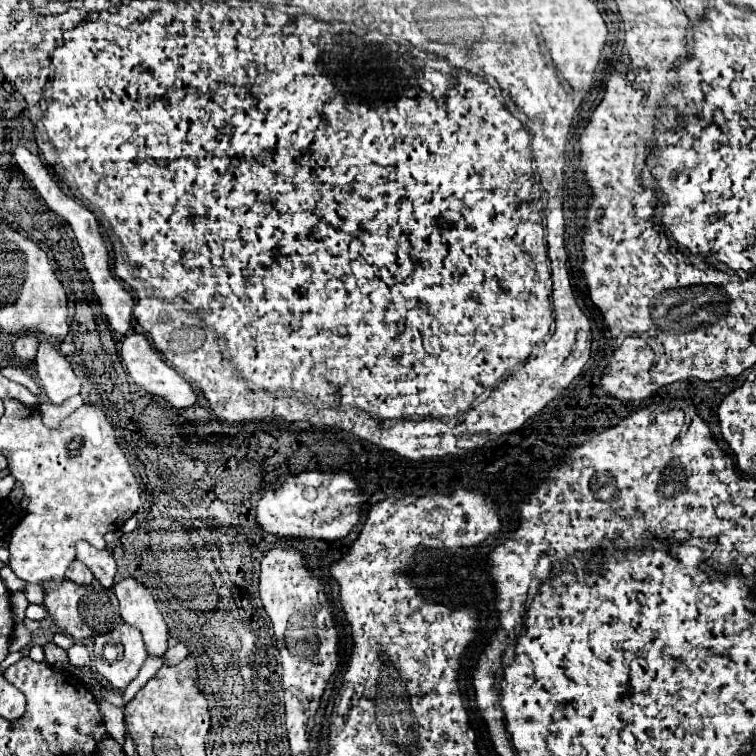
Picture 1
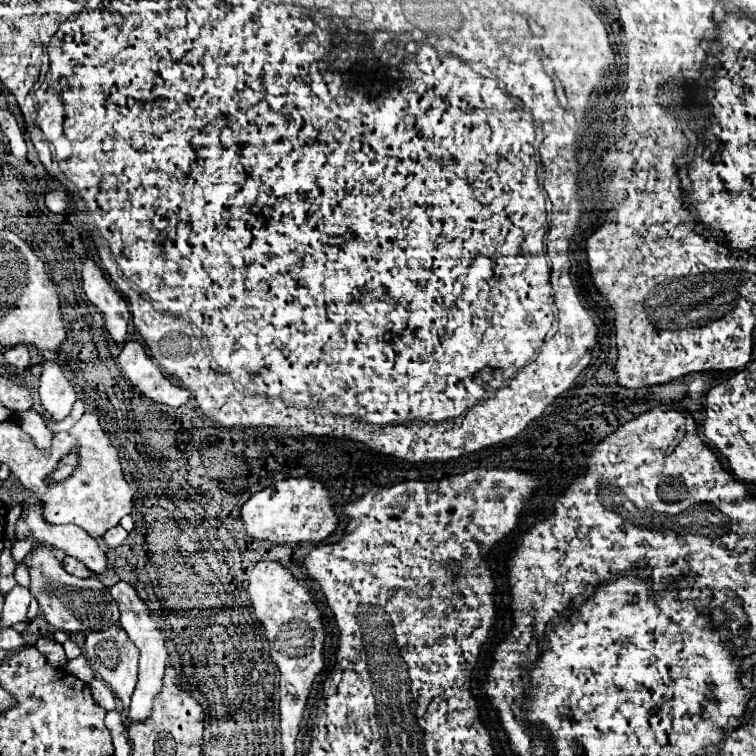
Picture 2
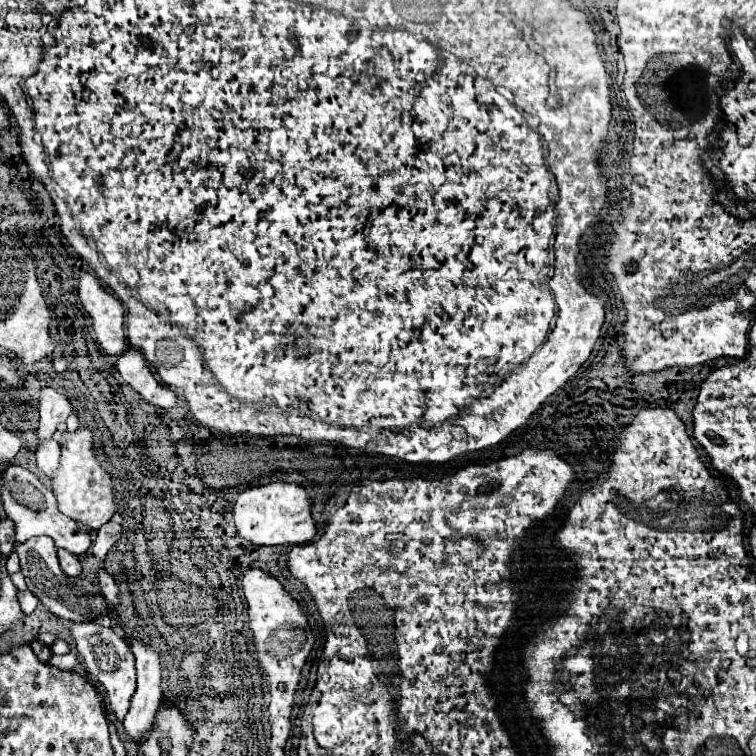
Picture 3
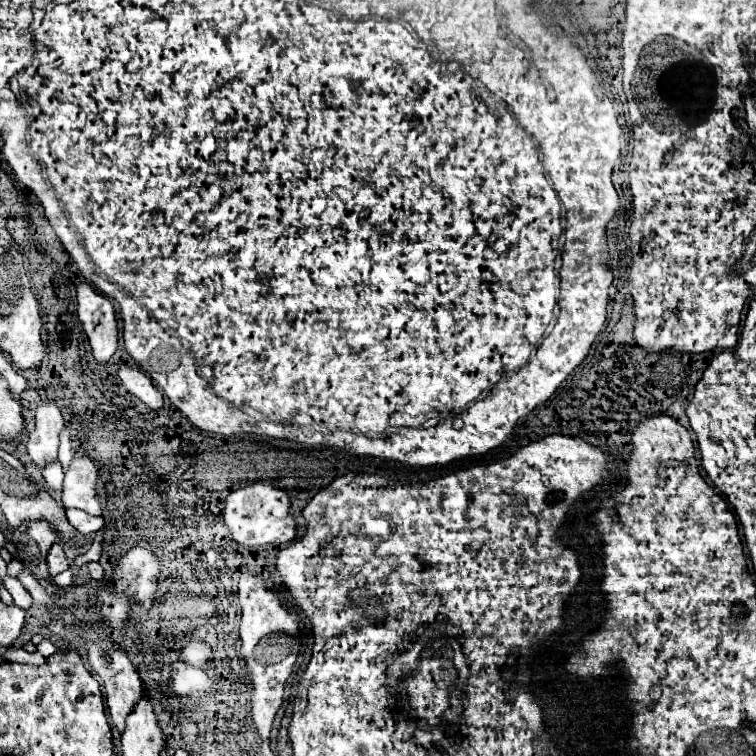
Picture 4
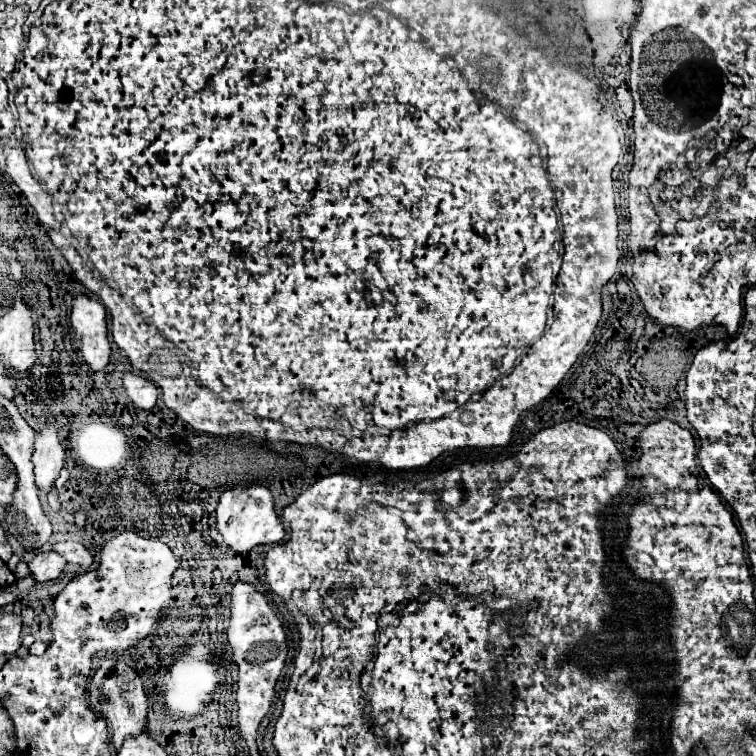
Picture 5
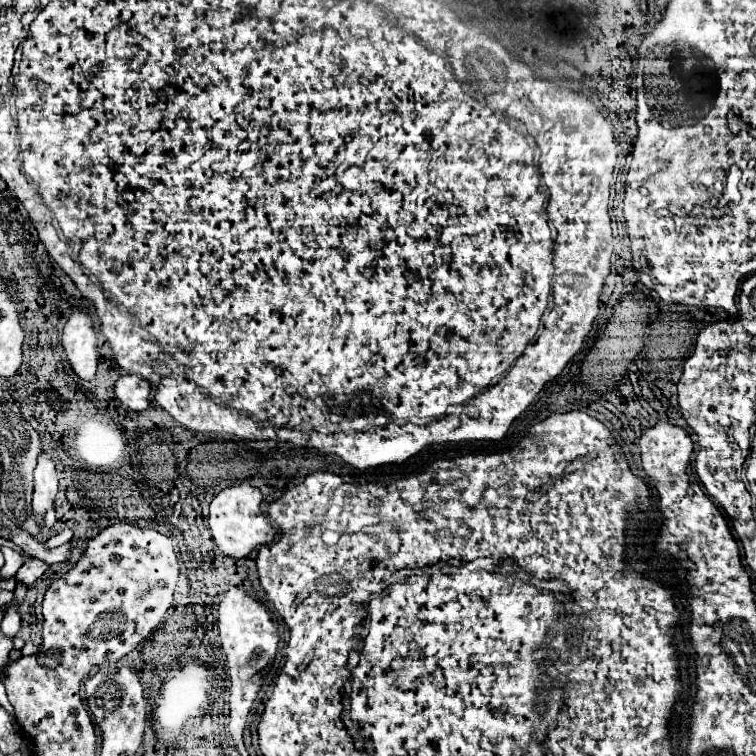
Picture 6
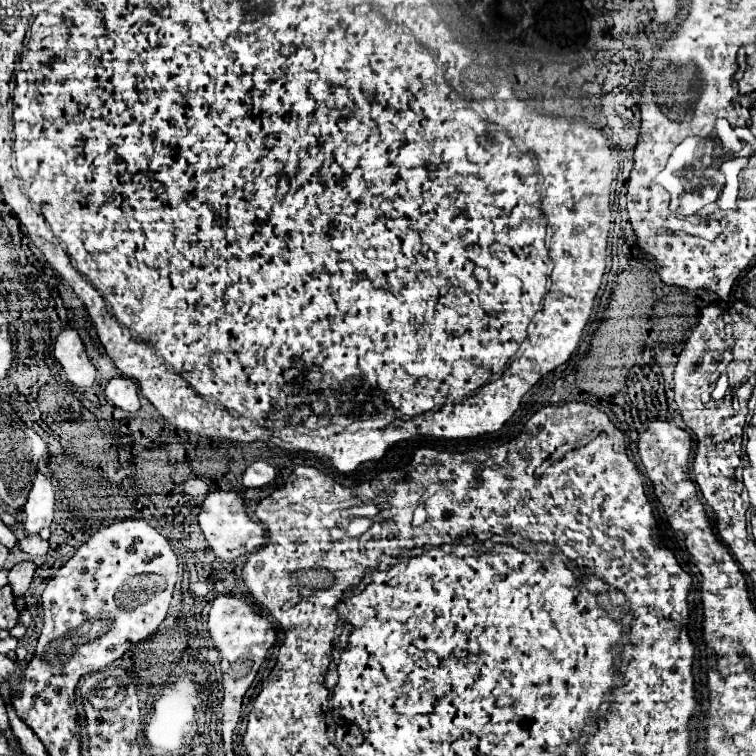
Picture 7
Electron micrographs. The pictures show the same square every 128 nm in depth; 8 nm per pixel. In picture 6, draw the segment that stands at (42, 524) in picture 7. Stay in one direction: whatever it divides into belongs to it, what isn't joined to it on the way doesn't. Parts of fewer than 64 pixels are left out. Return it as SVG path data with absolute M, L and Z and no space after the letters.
M42 452L38 458L38 466L34 470L34 498L32 512L34 516L46 516L46 512L54 506L54 498L58 492L58 476L50 454Z

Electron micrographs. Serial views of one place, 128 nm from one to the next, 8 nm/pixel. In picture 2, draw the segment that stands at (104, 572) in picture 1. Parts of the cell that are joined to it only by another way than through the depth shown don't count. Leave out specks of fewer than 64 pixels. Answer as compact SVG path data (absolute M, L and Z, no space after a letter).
M22 502L22 518L24 518L26 524L30 526L30 536L28 536L28 540L18 540L18 542L14 542L14 546L12 546L12 556L14 556L14 560L16 560L16 562L22 562L22 560L26 558L26 554L30 552L32 542L48 542L48 544L52 544L56 550L62 550L62 552L66 552L68 556L74 556L74 558L78 558L80 562L84 562L92 572L96 572L96 574L104 572L104 568L106 568L106 554L104 554L104 550L98 546L98 540L94 540L92 536L88 536L88 532L84 532L80 526L74 526L74 524L48 524L48 522L44 520L44 512L42 512L42 510L44 510L44 508L40 508L38 504L36 504L36 508L28 508L28 504Z

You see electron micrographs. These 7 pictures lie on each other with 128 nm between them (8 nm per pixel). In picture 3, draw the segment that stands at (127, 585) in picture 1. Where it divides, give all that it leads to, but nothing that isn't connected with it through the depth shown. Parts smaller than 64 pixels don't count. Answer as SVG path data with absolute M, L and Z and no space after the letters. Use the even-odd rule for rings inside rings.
M102 568L98 570L98 586L100 586L100 594L110 602L116 604L118 602L118 586L114 582L112 576L108 576L108 572ZM132 642L132 652L136 656L138 688L132 696L130 710L122 726L128 734L128 740L140 746L144 740L148 740L148 734L152 732L156 722L156 712L162 706L160 660L152 648L140 642Z

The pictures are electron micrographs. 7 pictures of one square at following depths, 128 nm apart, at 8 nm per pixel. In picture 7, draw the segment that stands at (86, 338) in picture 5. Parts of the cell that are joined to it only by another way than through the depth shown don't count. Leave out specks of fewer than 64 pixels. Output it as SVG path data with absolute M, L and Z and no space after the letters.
M76 330L60 332L54 344L54 356L74 386L90 386L94 382L96 368L90 362Z

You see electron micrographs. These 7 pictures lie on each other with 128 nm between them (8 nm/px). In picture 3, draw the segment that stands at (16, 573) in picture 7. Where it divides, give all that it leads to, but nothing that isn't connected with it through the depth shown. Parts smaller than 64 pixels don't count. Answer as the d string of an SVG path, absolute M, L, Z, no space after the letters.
M60 548L58 550L58 560L60 560L60 568L68 574L68 576L78 576L80 574L80 562L78 562L78 558L74 556L74 554L70 554L68 550L64 550L64 548Z

